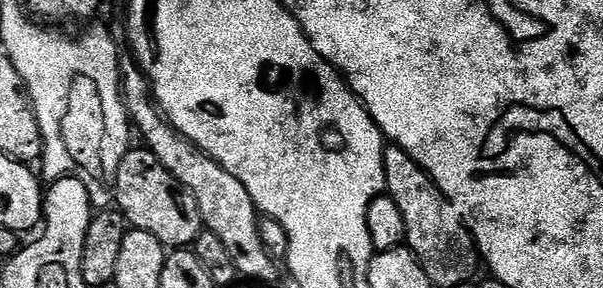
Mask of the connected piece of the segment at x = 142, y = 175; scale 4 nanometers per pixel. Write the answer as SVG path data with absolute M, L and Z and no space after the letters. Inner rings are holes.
M130 148L119 164L119 172L115 176L113 197L116 209L120 210L126 223L132 229L151 232L155 240L159 240L167 248L189 248L200 236L203 223L199 204L195 196L159 160L149 149Z

